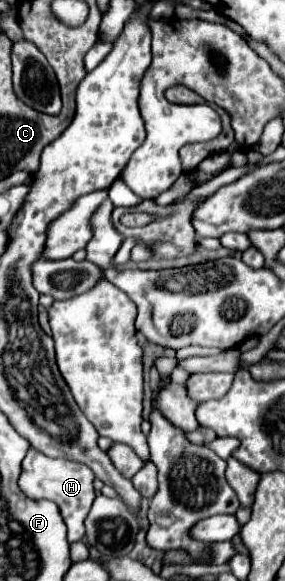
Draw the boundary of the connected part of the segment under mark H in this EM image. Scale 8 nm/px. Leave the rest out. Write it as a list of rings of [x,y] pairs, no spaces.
[[[30,449],[28,455],[22,461],[22,475],[20,475],[20,489],[30,495],[32,499],[50,499],[58,505],[60,515],[68,527],[68,541],[80,541],[84,537],[84,515],[88,515],[92,499],[94,499],[94,487],[92,487],[94,475],[92,471],[76,461],[68,459],[52,459],[46,455],[40,455],[38,451]]]

